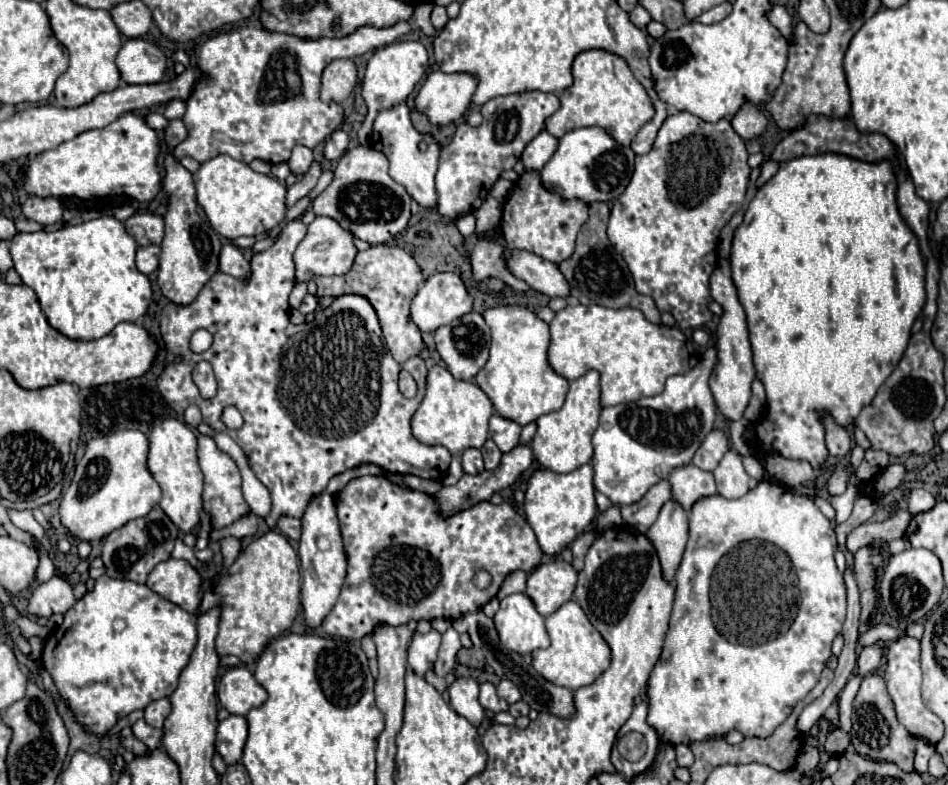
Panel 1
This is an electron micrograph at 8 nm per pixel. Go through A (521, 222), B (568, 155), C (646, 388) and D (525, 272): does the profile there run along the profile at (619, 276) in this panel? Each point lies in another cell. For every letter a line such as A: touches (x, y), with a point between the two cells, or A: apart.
A: touches (576, 236)
B: touches (599, 201)
C: touches (619, 308)
D: touches (566, 280)

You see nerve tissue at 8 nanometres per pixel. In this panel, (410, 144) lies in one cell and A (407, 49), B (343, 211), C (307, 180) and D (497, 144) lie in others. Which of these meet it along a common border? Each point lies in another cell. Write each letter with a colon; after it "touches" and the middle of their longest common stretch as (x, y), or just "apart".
A: touches (378, 113)
B: touches (388, 169)
C: apart
D: touches (435, 178)

